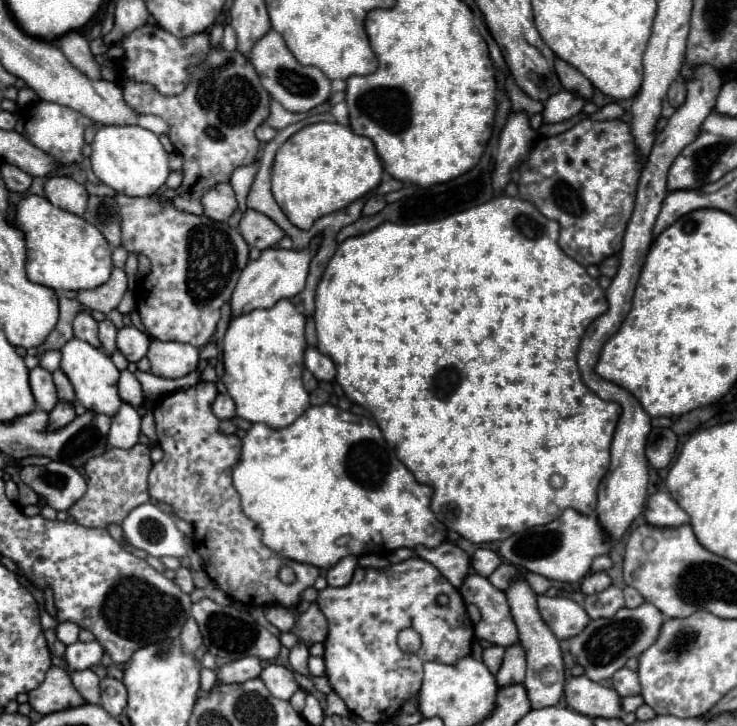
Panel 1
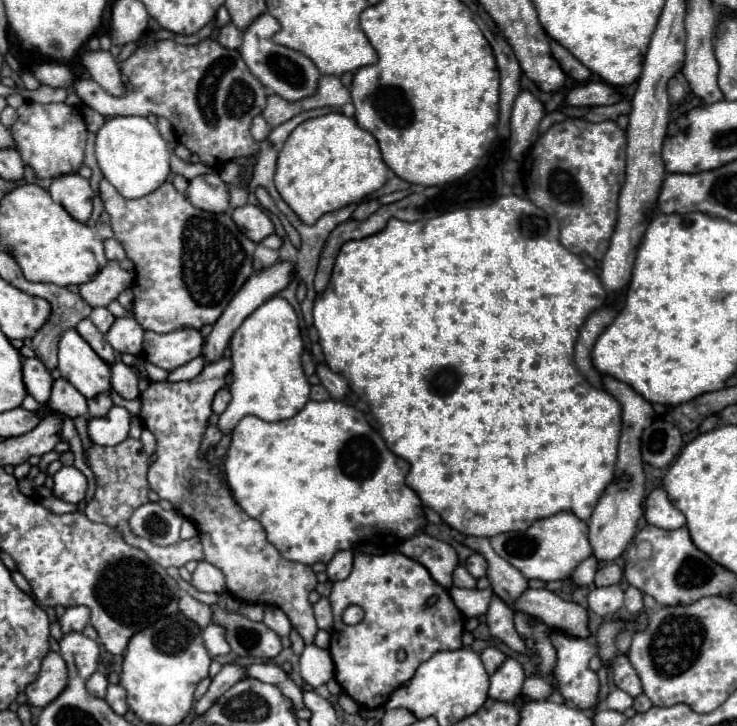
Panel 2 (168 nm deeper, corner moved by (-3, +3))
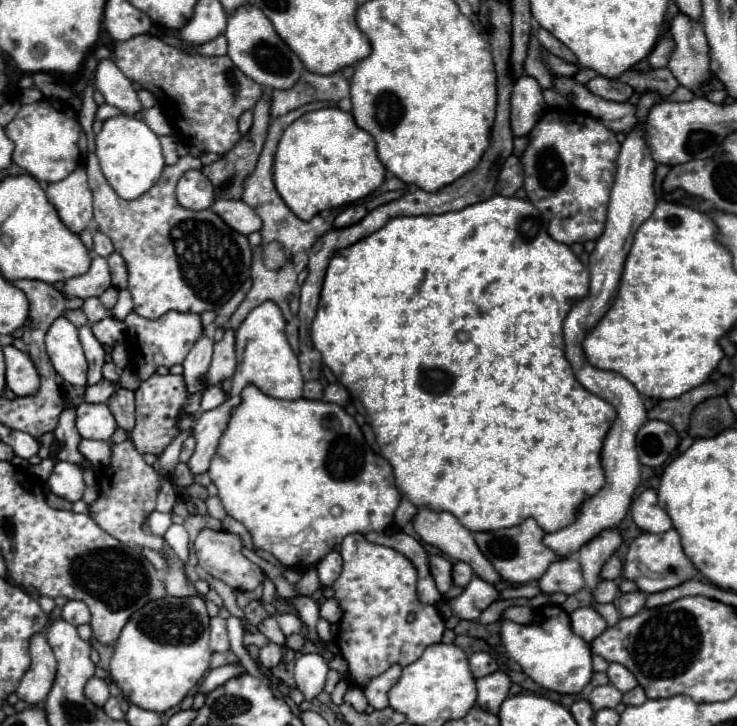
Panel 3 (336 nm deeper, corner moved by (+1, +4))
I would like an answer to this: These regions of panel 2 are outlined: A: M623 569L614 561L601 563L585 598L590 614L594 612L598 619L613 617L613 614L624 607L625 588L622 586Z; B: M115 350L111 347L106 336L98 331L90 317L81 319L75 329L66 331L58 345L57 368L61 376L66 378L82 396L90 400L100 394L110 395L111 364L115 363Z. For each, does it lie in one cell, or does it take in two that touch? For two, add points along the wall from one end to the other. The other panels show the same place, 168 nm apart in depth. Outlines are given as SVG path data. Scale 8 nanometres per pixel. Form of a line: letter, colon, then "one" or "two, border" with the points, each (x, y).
A: two, border (621, 584), (606, 585), (591, 587)
B: two, border (75, 329), (92, 348), (110, 364)

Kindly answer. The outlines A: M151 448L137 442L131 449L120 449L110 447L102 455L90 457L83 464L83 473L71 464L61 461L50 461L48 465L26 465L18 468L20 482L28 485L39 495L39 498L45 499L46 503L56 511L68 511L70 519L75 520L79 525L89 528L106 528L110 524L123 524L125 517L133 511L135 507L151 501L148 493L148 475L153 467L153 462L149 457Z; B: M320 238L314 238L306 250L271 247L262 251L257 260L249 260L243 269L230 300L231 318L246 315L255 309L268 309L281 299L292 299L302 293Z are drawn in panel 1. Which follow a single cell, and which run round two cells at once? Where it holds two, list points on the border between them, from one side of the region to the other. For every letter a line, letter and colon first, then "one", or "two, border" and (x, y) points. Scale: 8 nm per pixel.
A: two, border (85, 476), (87, 488), (68, 510)
B: one

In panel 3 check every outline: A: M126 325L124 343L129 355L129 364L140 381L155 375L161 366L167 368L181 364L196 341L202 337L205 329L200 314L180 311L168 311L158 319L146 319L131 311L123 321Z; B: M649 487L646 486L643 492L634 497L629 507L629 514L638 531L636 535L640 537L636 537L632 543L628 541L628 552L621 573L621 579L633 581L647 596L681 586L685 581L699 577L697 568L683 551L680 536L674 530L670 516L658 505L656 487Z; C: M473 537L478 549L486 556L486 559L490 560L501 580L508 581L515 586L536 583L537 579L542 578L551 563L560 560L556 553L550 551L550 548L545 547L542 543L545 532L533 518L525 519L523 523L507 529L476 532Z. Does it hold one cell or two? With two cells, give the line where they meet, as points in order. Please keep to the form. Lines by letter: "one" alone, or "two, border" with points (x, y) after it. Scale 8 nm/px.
A: one
B: two, border (673, 528), (669, 528), (661, 533), (645, 531), (638, 533)
C: one

